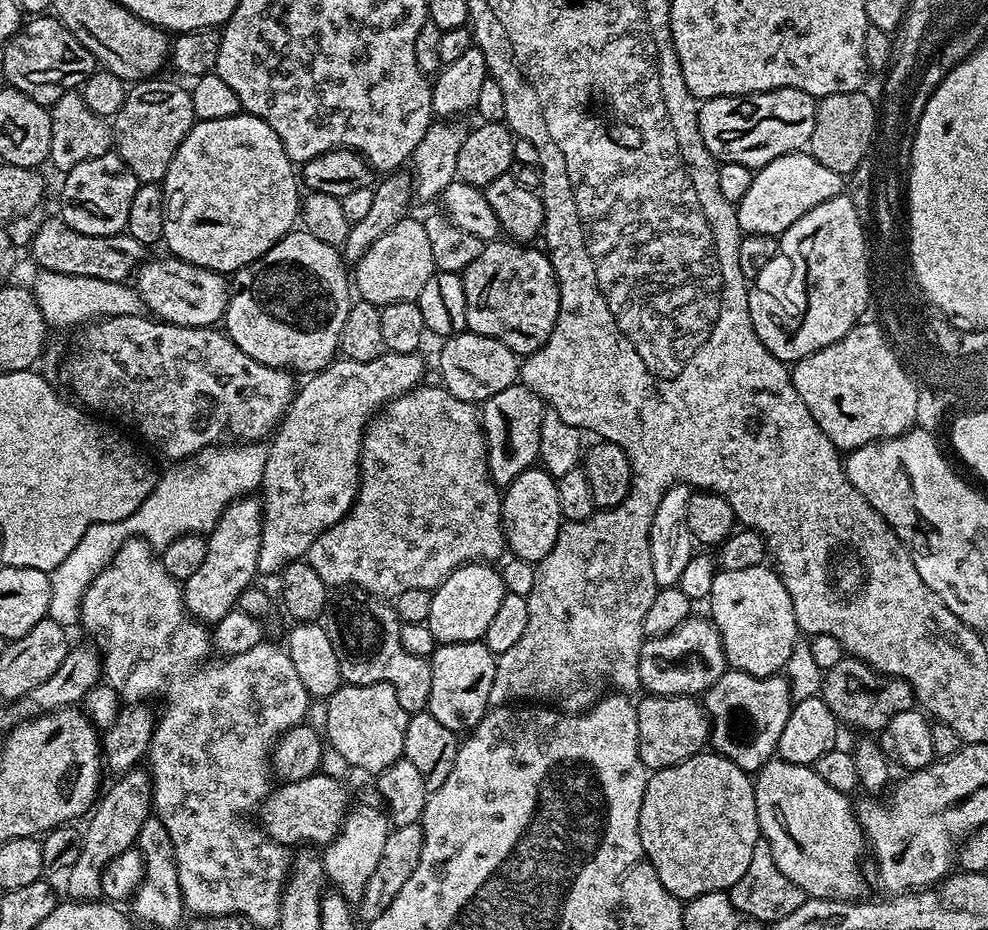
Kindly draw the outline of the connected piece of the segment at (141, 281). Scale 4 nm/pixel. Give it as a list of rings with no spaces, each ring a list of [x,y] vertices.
[[[145,259],[135,273],[134,287],[147,311],[166,324],[177,324],[183,328],[210,328],[219,325],[228,309],[229,277],[222,272],[194,266],[185,260],[167,259]]]

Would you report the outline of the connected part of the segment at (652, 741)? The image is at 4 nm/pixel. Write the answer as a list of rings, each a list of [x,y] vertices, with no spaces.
[[[647,695],[637,701],[639,757],[644,767],[660,771],[703,751],[710,738],[710,721],[703,705],[689,696]]]

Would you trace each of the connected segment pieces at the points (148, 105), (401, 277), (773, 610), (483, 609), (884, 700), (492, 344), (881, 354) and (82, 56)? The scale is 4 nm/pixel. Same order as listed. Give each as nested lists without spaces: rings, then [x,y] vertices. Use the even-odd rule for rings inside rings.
[[[145,78],[133,83],[122,110],[114,118],[114,148],[140,182],[160,182],[168,173],[178,146],[192,128],[196,115],[187,87],[164,78]]]
[[[405,218],[398,226],[390,226],[366,254],[354,264],[354,288],[359,299],[377,306],[390,302],[419,301],[422,286],[437,271],[434,254],[430,250],[430,238],[426,238],[426,230],[419,219]]]
[[[759,564],[750,566],[750,570],[717,571],[706,604],[712,607],[710,619],[722,638],[729,669],[755,676],[775,676],[786,668],[798,629],[790,594],[771,567]]]
[[[491,563],[463,564],[450,578],[446,578],[432,592],[430,614],[426,621],[437,645],[479,641],[486,634],[486,626],[494,619],[504,597],[504,583],[499,571]]]
[[[845,655],[838,666],[827,669],[823,673],[824,692],[822,699],[826,706],[836,715],[841,725],[852,728],[864,728],[865,733],[880,734],[884,727],[894,718],[903,712],[911,712],[917,707],[914,690],[905,680],[899,680],[897,676],[886,676],[877,672],[869,664],[863,664],[856,657]]]
[[[465,330],[457,336],[447,337],[441,344],[444,344],[440,348],[440,376],[444,379],[441,381],[454,398],[487,402],[503,397],[503,392],[512,383],[517,383],[521,361],[502,342]]]
[[[879,323],[856,324],[838,342],[795,361],[791,374],[802,402],[806,402],[806,410],[810,410],[820,429],[831,433],[832,424],[840,424],[839,443],[844,443],[845,449],[860,448],[863,444],[872,444],[875,440],[889,440],[891,436],[901,436],[917,423],[916,411],[922,398],[921,389],[915,379],[912,381],[908,377],[909,369],[902,363],[885,329]]]
[[[40,14],[23,25],[20,31],[3,45],[4,48],[4,76],[9,85],[22,94],[34,98],[34,102],[50,106],[62,94],[74,92],[80,85],[90,78],[90,74],[97,71],[96,59],[66,30],[52,14]]]

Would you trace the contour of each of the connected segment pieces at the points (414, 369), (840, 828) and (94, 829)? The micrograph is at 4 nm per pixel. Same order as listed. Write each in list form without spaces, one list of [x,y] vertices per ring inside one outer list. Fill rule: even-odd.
[[[385,351],[383,356],[374,358],[374,362],[337,358],[327,368],[309,375],[305,384],[303,381],[299,385],[296,397],[278,425],[278,431],[267,445],[268,461],[262,485],[264,521],[258,554],[258,569],[261,573],[283,573],[291,560],[307,557],[314,541],[350,511],[360,491],[360,448],[364,444],[364,430],[388,401],[411,392],[423,381],[420,380],[424,376],[422,357],[415,352],[398,354]]]
[[[779,758],[767,760],[761,767],[759,772],[754,776],[754,787],[756,789],[756,813],[758,814],[758,822],[760,823],[760,835],[770,846],[770,854],[774,854],[774,862],[778,862],[778,870],[782,870],[782,874],[786,874],[786,878],[790,878],[790,882],[794,882],[794,886],[798,886],[804,892],[805,897],[814,900],[858,900],[865,894],[864,892],[864,872],[860,869],[860,859],[866,856],[866,841],[864,839],[864,831],[860,829],[860,820],[856,816],[856,809],[853,801],[845,793],[834,790],[834,786],[830,786],[827,782],[822,782],[822,778],[818,778],[815,767],[806,764],[795,764],[794,762],[786,762]]]
[[[137,766],[123,773],[112,789],[99,797],[90,819],[88,829],[83,829],[84,845],[78,862],[68,869],[68,892],[72,900],[98,900],[104,895],[102,890],[102,870],[126,850],[130,850],[140,839],[144,823],[153,815],[152,778],[143,767]],[[108,792],[108,793],[107,793]],[[92,820],[92,821],[91,821]]]

